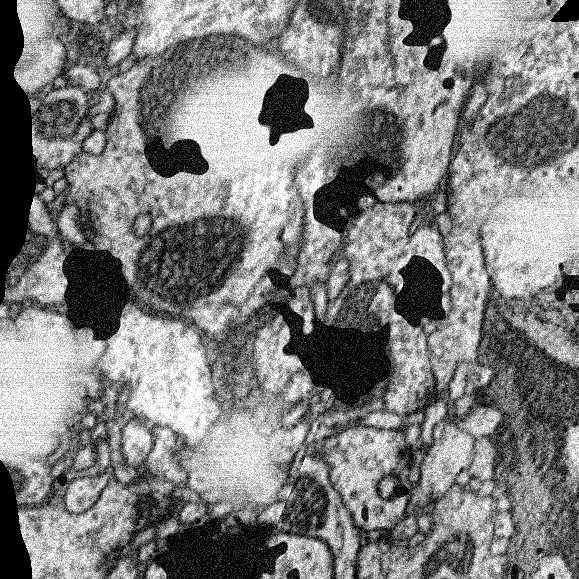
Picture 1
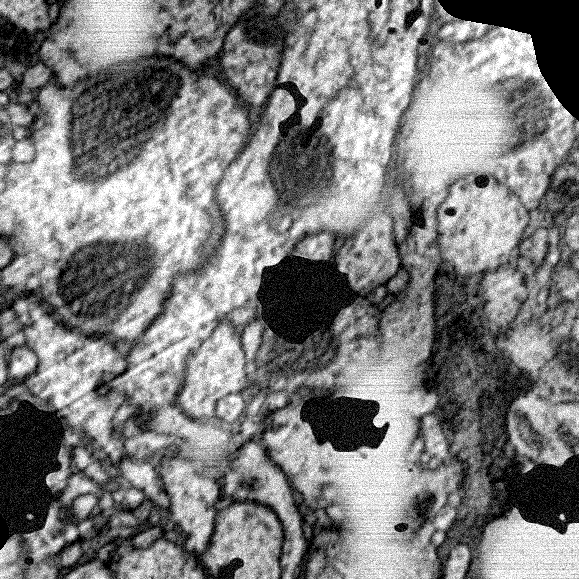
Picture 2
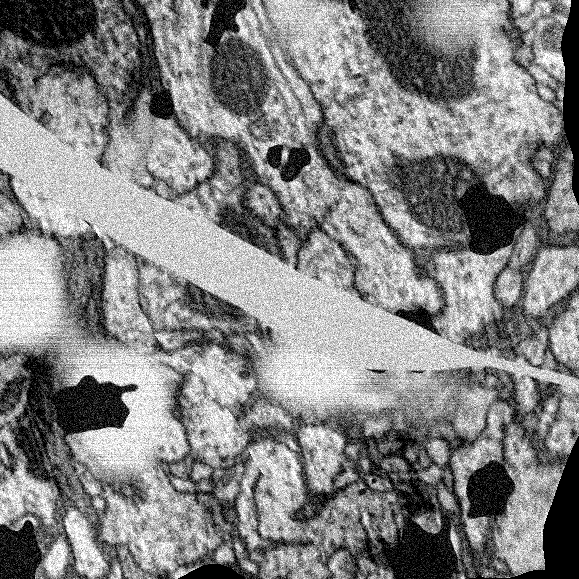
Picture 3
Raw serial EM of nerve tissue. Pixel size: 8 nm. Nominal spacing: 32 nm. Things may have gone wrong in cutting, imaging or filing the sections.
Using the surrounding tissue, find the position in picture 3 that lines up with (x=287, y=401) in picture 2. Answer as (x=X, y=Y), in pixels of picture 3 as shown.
(x=231, y=348)

